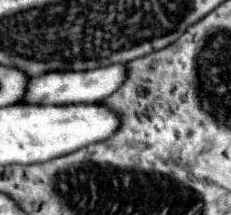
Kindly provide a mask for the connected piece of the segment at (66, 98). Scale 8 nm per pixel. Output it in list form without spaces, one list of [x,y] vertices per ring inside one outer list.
[[[115,63],[109,67],[99,67],[93,71],[55,71],[49,75],[31,77],[29,89],[25,93],[25,103],[39,103],[39,105],[71,105],[71,103],[97,103],[113,95],[127,79],[129,69],[125,63]]]

